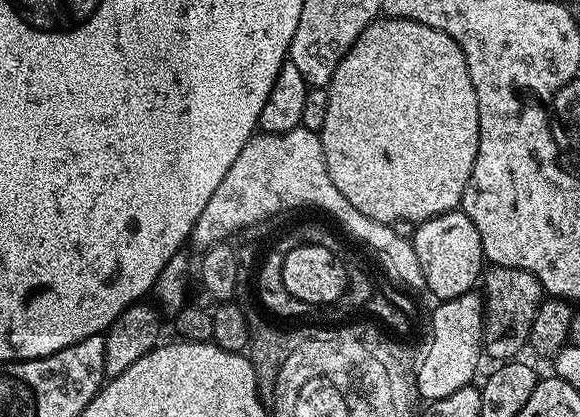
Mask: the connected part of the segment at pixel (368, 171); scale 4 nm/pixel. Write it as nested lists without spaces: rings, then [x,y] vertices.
[[[377,18],[369,24],[368,29],[359,36],[354,46],[342,58],[338,70],[334,70],[327,90],[326,122],[322,122],[322,130],[318,135],[322,142],[326,170],[334,186],[338,186],[342,198],[346,198],[346,202],[350,202],[354,210],[366,214],[366,218],[376,220],[379,224],[392,224],[399,219],[410,219],[415,222],[428,220],[431,216],[439,216],[441,212],[453,211],[461,203],[464,189],[468,187],[472,178],[480,127],[478,126],[478,100],[474,94],[474,82],[470,82],[470,70],[466,66],[466,58],[458,42],[454,42],[454,38],[442,34],[442,30],[422,26],[422,22]]]

